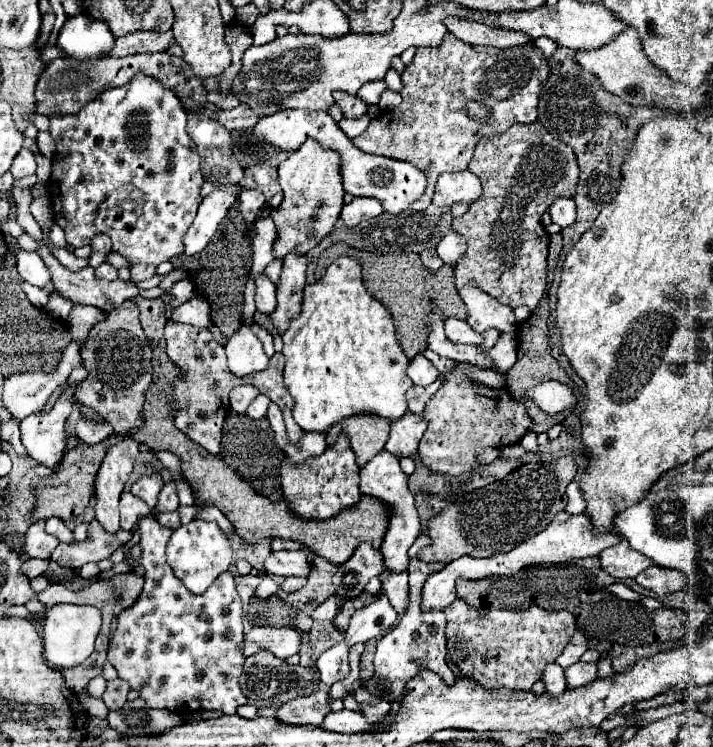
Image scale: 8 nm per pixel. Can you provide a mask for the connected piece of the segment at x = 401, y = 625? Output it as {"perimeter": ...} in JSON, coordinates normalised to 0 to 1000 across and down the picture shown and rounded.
{"perimeter":[[[588,716],[582,722],[582,727],[574,735],[574,813],[571,821],[565,823],[565,829],[532,858],[529,871],[526,871],[526,904],[518,912],[509,912],[509,920],[518,922],[523,930],[534,930],[529,925],[529,909],[540,909],[540,920],[543,920],[543,936],[554,936],[560,938],[565,930],[571,930],[571,912],[585,906],[590,898],[602,896],[610,898],[627,917],[638,914],[638,901],[630,896],[630,890],[624,888],[624,823],[621,818],[590,818],[590,788],[593,780],[599,778],[599,772],[610,764],[619,764],[621,756],[619,754],[593,754],[585,748],[585,738],[596,730],[602,730],[604,722],[599,716]]]}

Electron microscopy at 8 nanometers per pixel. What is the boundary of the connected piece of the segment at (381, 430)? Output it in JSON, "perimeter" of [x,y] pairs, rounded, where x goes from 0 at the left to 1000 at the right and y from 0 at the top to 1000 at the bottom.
{"perimeter":[[[498,556],[478,566],[478,580],[487,582],[504,628],[540,601],[546,574],[548,569],[526,556]]]}

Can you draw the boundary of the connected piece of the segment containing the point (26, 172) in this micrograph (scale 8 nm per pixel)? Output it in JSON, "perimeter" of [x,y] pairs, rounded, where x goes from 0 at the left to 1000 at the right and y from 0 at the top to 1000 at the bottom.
{"perimeter":[[[29,199],[24,205],[24,210],[18,213],[18,221],[15,221],[15,232],[21,240],[29,240],[29,237],[41,237],[41,234],[49,234],[49,226],[52,226],[52,218],[49,218],[49,210],[41,199]]]}

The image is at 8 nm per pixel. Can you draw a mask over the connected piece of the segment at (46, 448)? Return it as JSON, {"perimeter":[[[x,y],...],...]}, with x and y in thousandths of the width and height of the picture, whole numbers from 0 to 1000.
{"perimeter":[[[108,515],[91,521],[77,545],[66,553],[41,556],[29,564],[29,577],[49,577],[49,617],[72,625],[74,631],[83,625],[94,593],[91,593],[91,561],[100,553],[105,539]]]}

